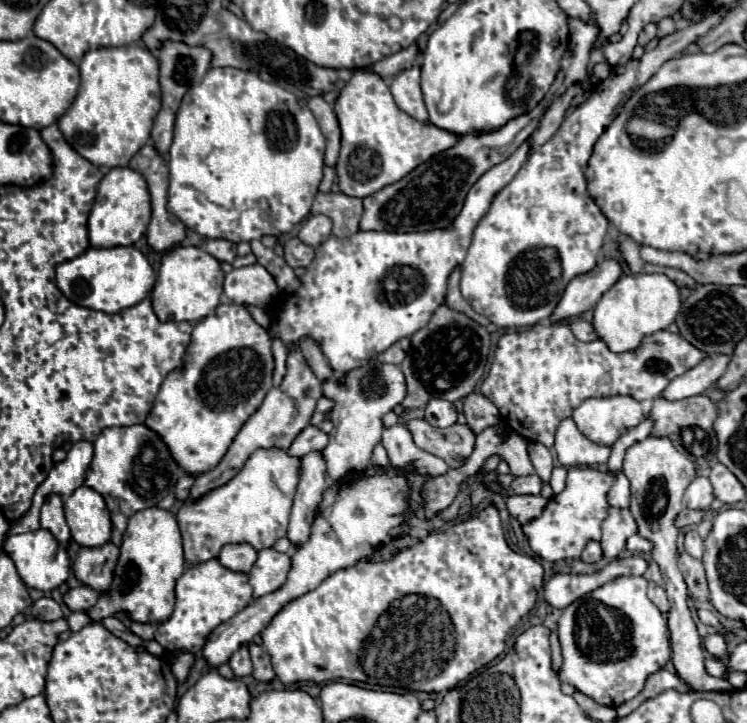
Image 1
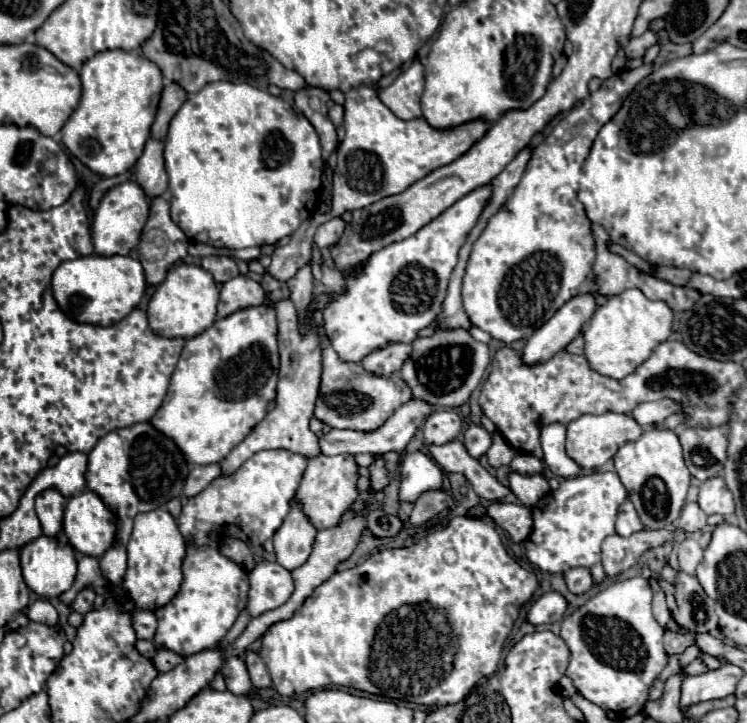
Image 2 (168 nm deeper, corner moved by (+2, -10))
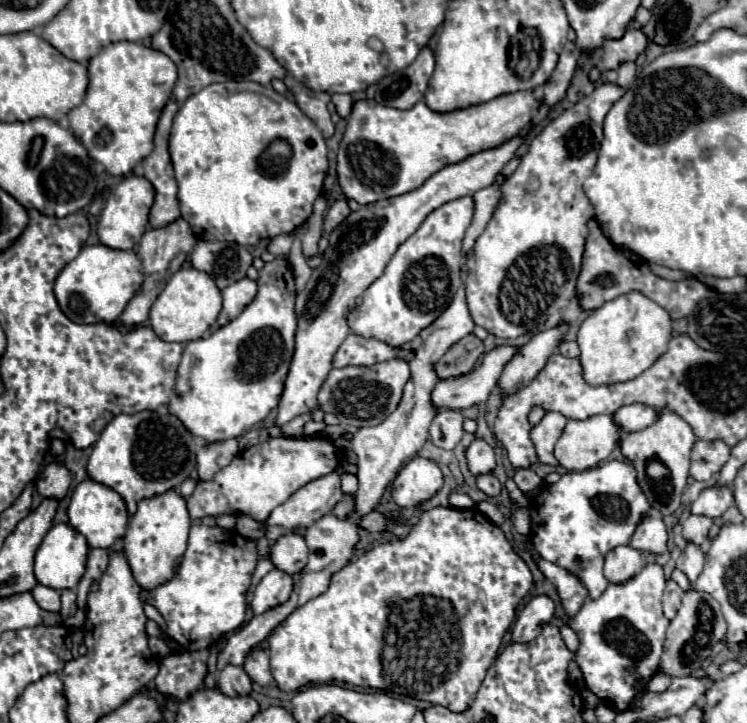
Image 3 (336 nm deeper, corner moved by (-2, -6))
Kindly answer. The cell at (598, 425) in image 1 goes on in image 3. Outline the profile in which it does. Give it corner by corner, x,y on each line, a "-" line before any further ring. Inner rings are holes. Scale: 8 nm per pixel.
599,414
591,416
587,420
567,420
567,426
563,428
561,438
555,444
555,458
561,468
565,470
587,470
591,466
597,466
599,462
607,460
613,448
617,446
617,440
621,438
621,428
613,422
611,416

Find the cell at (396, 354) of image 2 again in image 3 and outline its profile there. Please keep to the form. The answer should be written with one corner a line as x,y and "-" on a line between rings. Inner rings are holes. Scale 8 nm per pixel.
349,334
345,342
339,346
335,358
333,358
333,368
345,368
345,366
373,366
383,360
391,358
403,358
411,360
413,352
409,350
397,350
391,348
385,342
379,342
375,338
359,338
357,334

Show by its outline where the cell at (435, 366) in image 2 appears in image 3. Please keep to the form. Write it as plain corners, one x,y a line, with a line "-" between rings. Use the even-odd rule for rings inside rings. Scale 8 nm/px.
469,334
445,352
445,356
435,366
435,372
439,378
467,374
475,368
475,362
483,352
485,352
483,342
477,336

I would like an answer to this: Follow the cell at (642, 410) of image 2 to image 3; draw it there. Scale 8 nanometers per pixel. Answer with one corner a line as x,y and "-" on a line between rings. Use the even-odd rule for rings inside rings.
629,404
619,408
613,414
613,422
623,430
623,432
635,432
635,430
643,430
647,426
651,426
651,422
655,422
657,418
657,410
645,404

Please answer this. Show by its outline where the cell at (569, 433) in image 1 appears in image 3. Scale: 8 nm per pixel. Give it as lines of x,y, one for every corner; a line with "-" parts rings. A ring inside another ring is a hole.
545,412
543,420
531,428
531,442
535,446
539,462
551,464
551,466
557,464
557,460
553,456
553,446
559,440
565,424
567,424
567,418
563,414

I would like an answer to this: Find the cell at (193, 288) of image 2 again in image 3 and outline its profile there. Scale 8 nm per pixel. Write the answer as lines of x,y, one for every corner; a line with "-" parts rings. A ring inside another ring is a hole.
181,268
173,274
173,278
167,282
163,292
157,296
157,300
151,306
149,312
149,324
163,338
165,342
191,342
209,330
211,324
215,324
217,316
221,312
221,292
215,286
213,278
207,272
199,272
195,268

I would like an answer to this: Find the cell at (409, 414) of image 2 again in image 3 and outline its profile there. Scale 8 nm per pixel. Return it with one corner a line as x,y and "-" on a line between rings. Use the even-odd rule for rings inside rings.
495,346
491,352
483,356
481,366
471,370
471,374
439,380
433,390
435,406
459,410
485,402
491,390
497,386
497,380
505,364
517,354
517,350
517,346

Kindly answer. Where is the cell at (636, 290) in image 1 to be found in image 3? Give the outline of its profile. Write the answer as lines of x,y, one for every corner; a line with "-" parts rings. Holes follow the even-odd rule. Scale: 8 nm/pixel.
629,292
611,302
605,302
601,308
593,310
591,316
585,318
577,332
583,378
591,386
633,380
667,352
669,338
671,318
667,310
651,302
647,296
639,292

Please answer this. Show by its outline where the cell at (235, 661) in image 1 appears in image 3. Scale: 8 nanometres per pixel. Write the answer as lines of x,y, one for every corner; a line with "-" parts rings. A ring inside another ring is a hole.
225,666
217,678
219,692
227,696
249,696
251,694
251,678
245,674
241,666

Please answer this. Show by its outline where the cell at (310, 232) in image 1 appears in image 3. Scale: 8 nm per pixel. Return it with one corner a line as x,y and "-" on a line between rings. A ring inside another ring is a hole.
335,200
331,206
329,206
329,210
327,210
327,214
325,214
325,230
323,230
323,234
325,236
329,236
347,216
349,216
349,206
347,206
347,200

